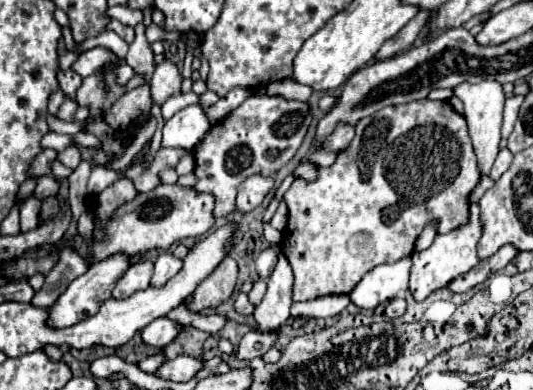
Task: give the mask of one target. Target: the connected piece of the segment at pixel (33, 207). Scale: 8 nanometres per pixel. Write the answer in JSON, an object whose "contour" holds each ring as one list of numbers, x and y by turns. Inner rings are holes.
{"contour":[[31,197,23,203,23,207,21,207,21,233,27,233,27,231,39,227,39,209,41,209,41,201,37,201,35,197]]}

